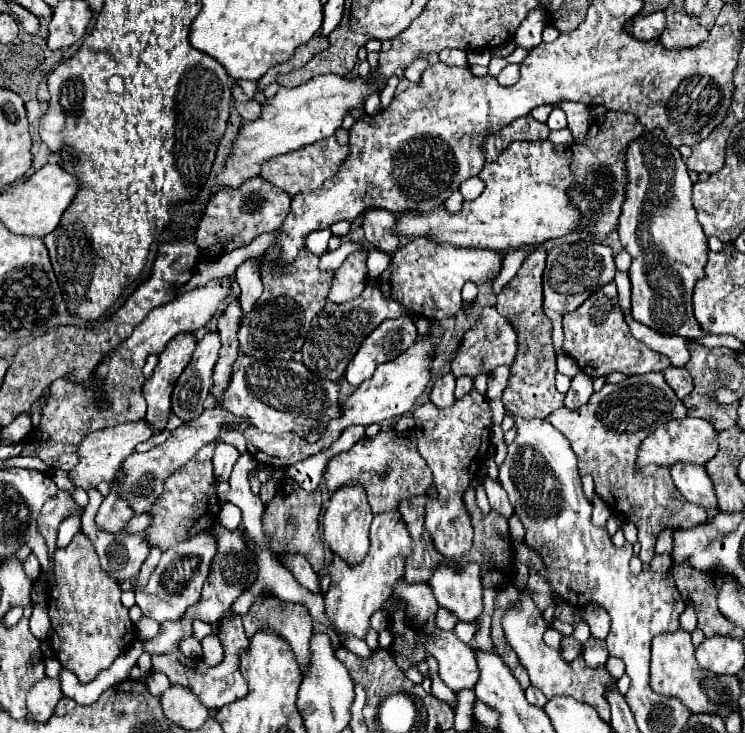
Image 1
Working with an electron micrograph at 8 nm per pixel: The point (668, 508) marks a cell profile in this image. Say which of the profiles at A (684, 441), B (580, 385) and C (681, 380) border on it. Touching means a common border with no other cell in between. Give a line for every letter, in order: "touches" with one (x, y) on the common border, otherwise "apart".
A: touches (645, 438)
B: touches (581, 405)
C: touches (670, 386)

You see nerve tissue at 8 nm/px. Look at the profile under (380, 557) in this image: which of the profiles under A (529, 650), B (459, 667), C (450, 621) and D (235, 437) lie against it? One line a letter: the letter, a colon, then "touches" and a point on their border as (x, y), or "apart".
A: apart
B: touches (394, 586)
C: apart
D: apart

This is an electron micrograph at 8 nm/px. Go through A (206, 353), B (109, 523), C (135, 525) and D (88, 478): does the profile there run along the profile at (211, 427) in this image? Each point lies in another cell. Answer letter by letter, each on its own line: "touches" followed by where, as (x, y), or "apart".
A: touches (197, 417)
B: touches (123, 499)
C: touches (140, 514)
D: touches (120, 466)

